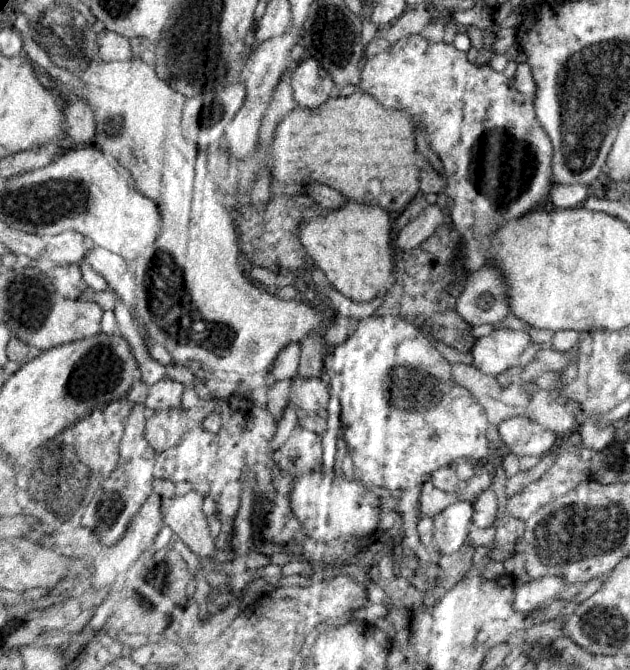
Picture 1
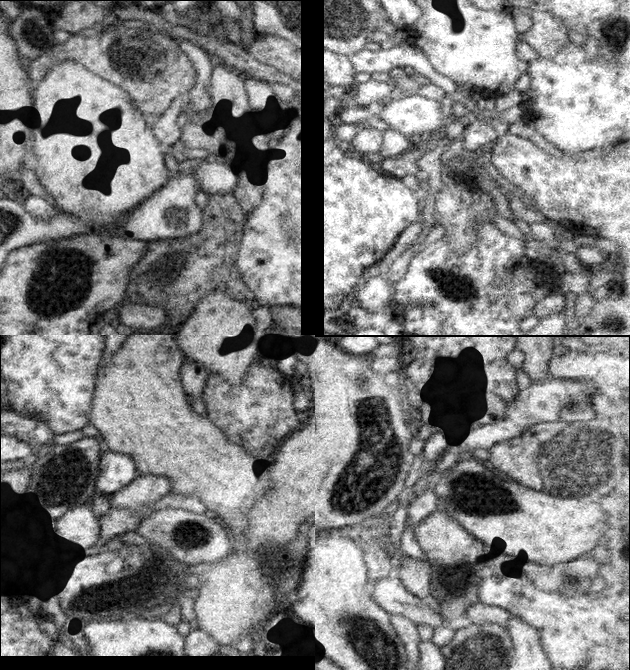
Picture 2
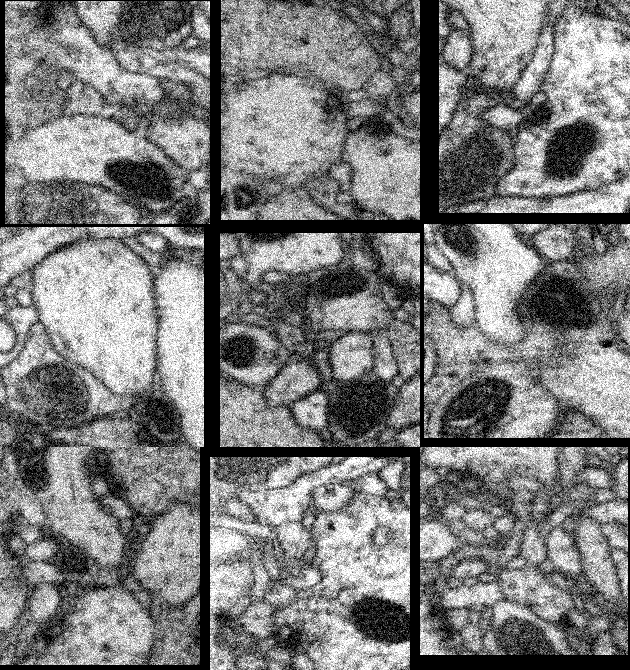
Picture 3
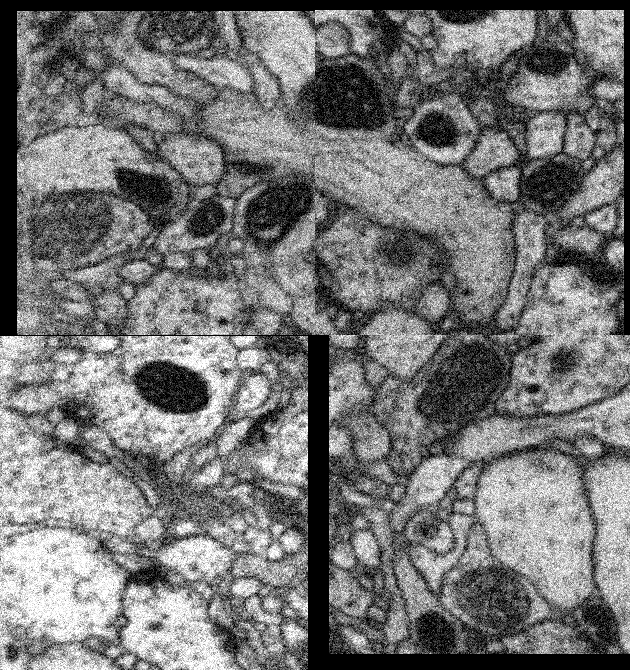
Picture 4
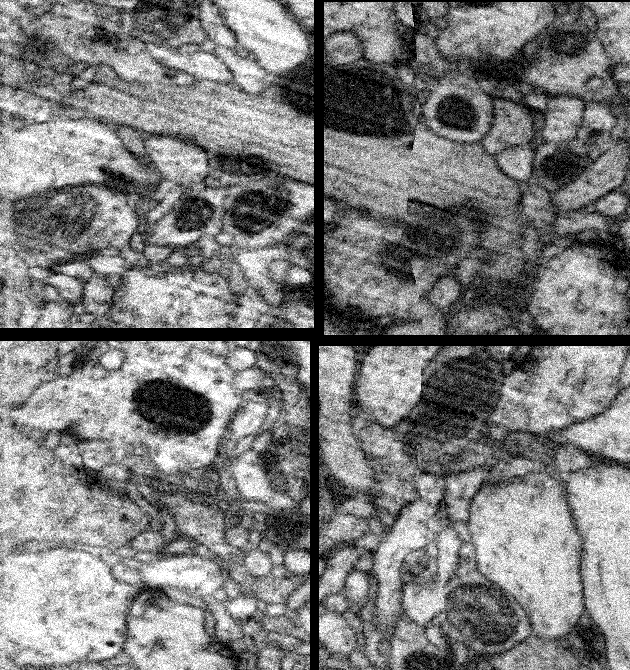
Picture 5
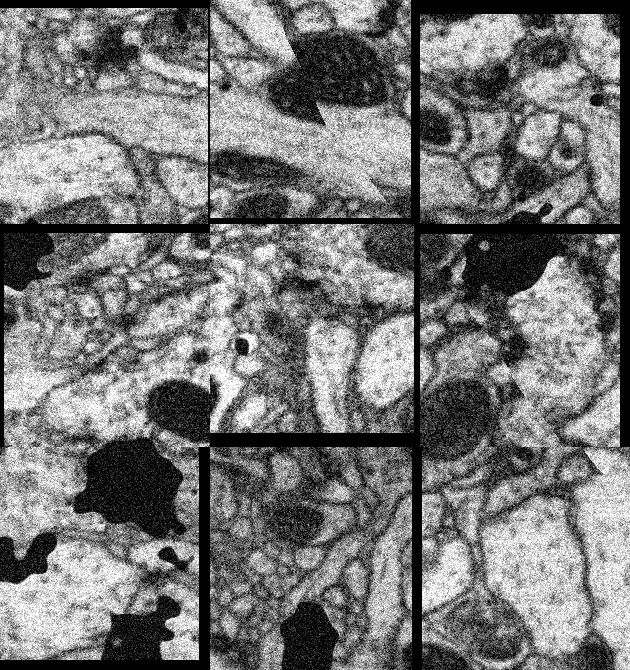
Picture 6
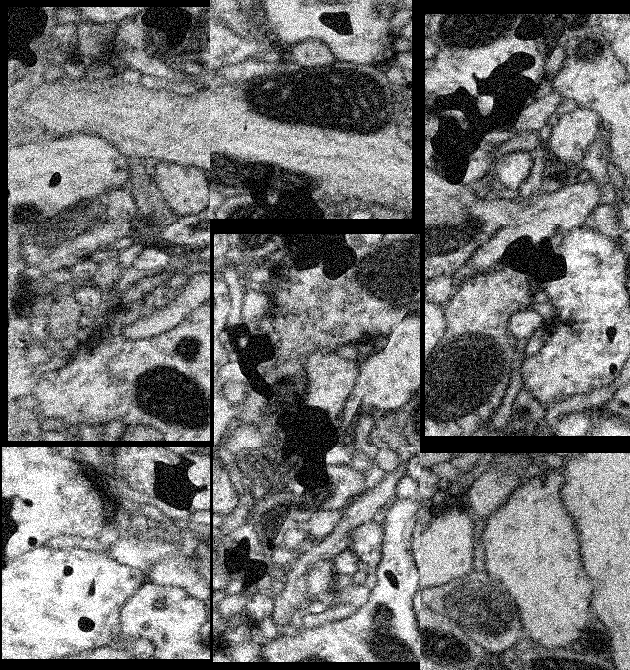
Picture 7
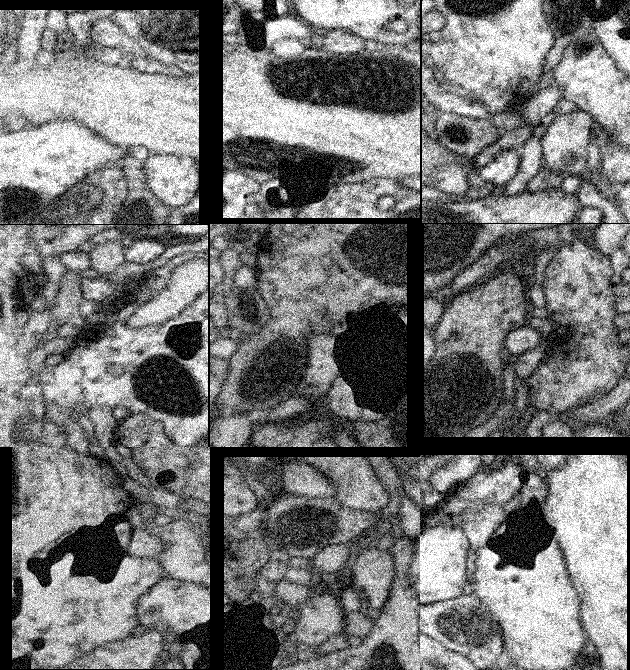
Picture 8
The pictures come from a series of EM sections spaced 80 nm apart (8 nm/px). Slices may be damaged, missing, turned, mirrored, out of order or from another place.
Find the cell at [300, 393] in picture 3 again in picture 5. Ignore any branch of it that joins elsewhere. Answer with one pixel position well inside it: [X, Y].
[514, 126]

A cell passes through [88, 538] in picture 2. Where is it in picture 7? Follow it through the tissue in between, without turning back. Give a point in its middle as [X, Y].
[574, 132]

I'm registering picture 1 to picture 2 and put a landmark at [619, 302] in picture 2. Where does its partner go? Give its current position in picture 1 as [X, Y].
[170, 595]

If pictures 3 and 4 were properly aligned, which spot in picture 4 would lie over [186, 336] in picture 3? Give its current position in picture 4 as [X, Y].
[625, 540]

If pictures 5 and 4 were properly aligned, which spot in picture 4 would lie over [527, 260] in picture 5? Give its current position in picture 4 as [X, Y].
[512, 279]

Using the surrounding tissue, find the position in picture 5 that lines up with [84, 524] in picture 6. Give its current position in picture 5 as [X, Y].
[82, 540]

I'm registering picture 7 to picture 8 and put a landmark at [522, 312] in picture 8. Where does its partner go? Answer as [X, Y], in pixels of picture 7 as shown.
[531, 296]

